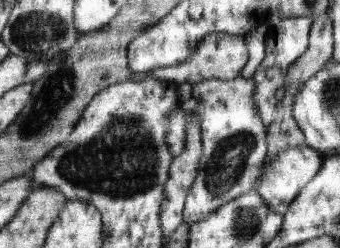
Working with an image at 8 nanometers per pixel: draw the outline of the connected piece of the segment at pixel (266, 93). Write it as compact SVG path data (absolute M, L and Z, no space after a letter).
M277 67L258 69L253 73L254 103L261 122L266 126L273 120L275 90L286 86L285 71Z

